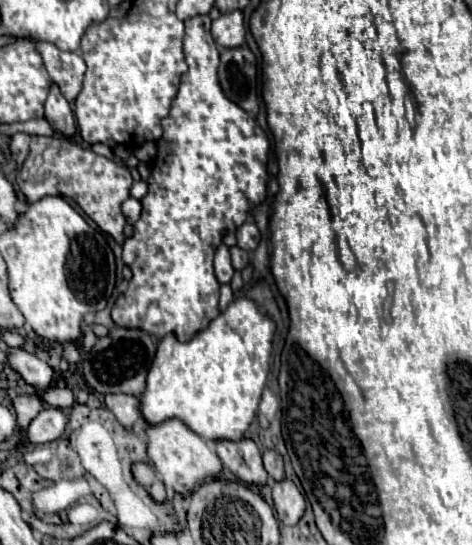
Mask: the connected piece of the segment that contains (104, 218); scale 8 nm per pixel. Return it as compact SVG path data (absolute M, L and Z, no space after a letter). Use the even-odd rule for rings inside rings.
M32 137L30 155L17 176L17 185L28 203L36 203L46 195L60 195L74 199L96 225L110 233L114 241L124 243L124 215L120 211L122 201L130 197L132 177L126 165L118 165L112 159L96 155L92 149L70 145L58 137Z

